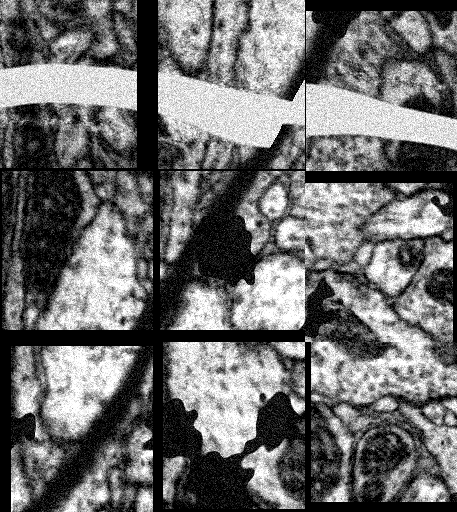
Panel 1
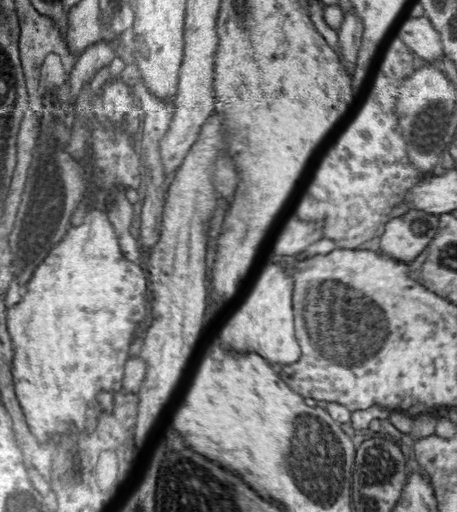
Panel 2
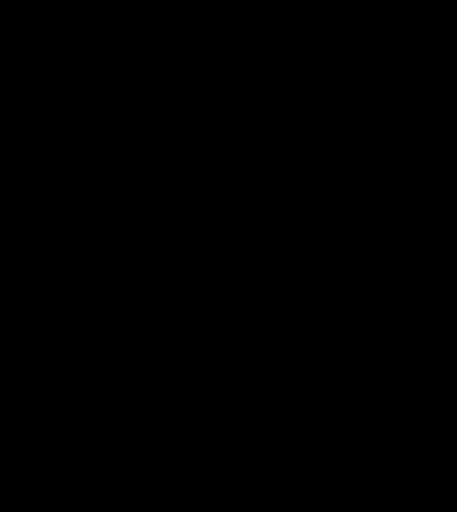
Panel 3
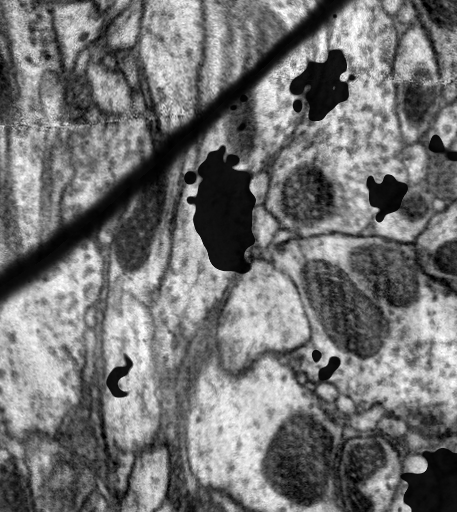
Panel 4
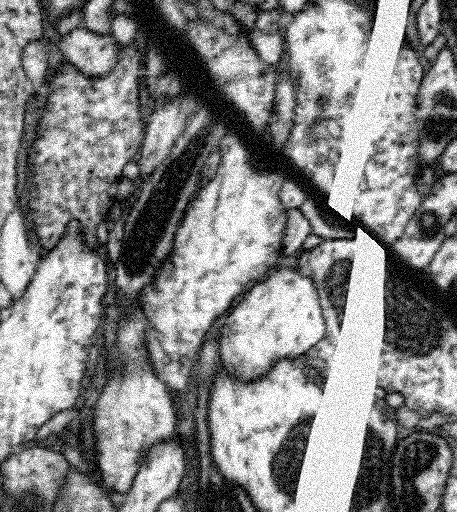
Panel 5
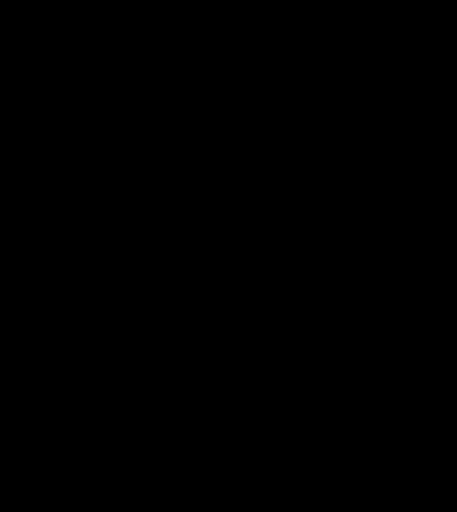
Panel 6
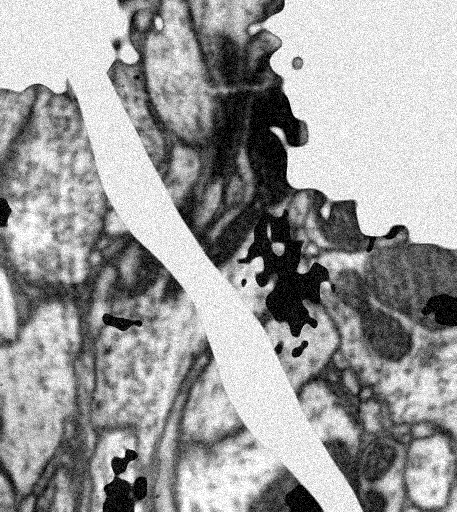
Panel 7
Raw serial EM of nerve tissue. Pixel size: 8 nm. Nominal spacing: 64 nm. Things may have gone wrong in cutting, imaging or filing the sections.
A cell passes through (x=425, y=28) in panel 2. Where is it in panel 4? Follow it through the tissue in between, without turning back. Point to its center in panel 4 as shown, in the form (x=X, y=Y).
(x=391, y=2)

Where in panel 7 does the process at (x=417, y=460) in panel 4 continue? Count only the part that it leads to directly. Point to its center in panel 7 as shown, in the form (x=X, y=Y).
(x=430, y=467)

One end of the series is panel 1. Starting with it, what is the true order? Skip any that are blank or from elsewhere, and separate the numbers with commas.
1, 2, 4, 5, 7

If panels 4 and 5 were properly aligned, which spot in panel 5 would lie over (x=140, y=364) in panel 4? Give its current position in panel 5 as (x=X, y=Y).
(x=144, y=363)

